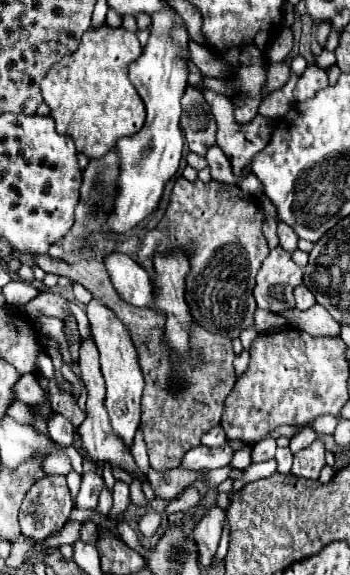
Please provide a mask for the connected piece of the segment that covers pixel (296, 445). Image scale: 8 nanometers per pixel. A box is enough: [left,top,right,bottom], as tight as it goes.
[289,425,317,453]

